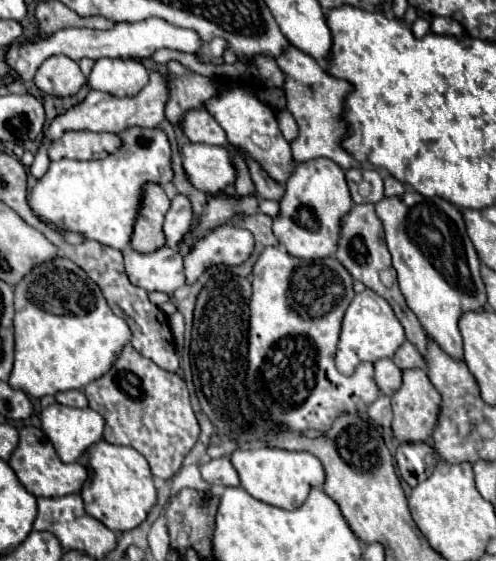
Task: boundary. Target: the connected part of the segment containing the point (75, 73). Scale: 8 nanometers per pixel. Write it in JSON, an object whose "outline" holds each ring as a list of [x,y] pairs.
{"outline":[[[51,56],[39,66],[35,84],[51,96],[71,96],[85,84],[85,76],[75,60],[67,56]]]}

